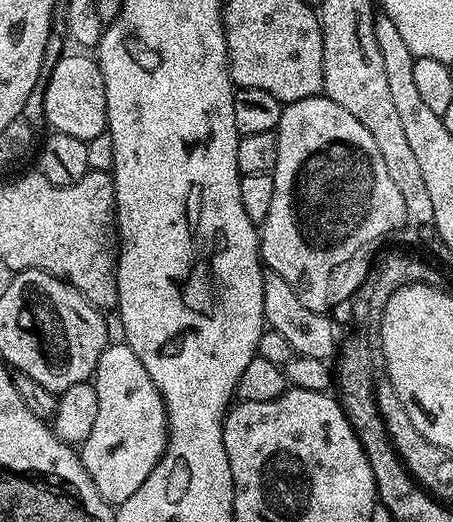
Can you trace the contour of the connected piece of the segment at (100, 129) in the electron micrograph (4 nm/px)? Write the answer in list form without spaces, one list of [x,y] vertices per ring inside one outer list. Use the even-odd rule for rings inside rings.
[[[81,55],[85,56],[62,56],[47,82],[45,104],[47,124],[52,131],[87,142],[107,130],[107,98],[101,67],[92,55]]]

